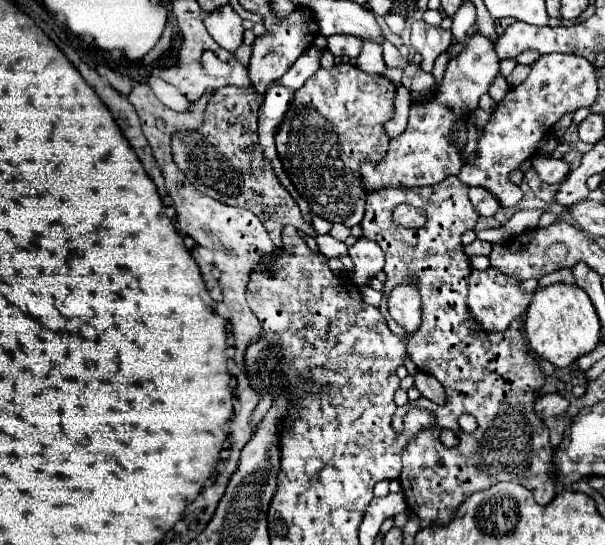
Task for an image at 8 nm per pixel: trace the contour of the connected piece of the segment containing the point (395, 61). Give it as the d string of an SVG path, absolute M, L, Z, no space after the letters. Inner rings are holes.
M387 39L383 41L383 59L385 59L385 65L389 68L405 67L407 65L407 59L403 59L399 49Z

